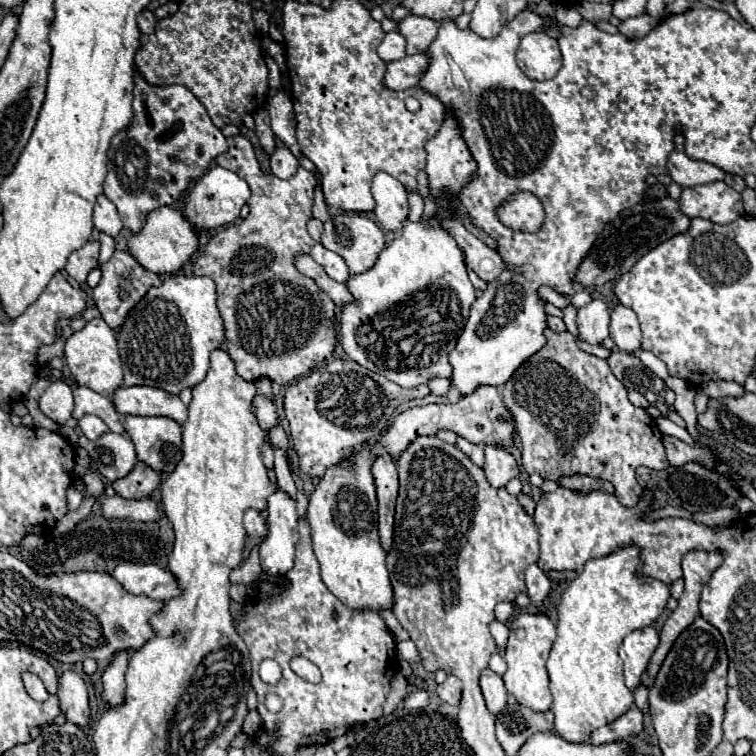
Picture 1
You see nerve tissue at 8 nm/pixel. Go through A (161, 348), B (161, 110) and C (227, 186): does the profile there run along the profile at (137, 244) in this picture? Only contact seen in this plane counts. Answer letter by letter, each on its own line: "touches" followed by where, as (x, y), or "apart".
A: touches (171, 274)
B: touches (148, 214)
C: touches (188, 220)

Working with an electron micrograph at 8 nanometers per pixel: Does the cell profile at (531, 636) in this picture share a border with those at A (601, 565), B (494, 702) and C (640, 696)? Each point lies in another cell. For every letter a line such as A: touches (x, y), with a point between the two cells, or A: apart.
A: touches (546, 663)
B: touches (504, 684)
C: apart

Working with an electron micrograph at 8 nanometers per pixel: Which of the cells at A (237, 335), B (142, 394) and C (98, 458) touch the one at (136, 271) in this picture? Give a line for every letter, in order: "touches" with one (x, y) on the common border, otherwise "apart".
A: apart
B: apart
C: apart

